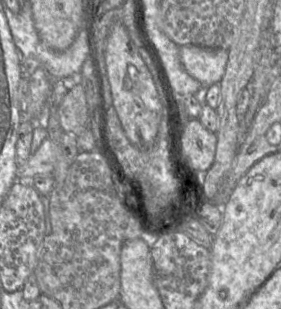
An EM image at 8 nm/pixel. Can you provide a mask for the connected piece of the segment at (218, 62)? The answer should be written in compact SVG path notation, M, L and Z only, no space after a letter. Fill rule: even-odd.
M195 45L180 46L180 60L187 73L208 87L220 83L228 62L228 49L211 49Z

